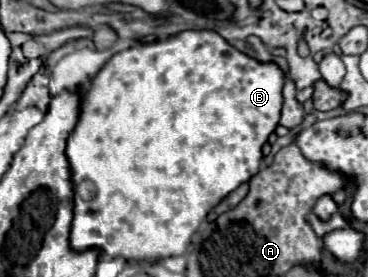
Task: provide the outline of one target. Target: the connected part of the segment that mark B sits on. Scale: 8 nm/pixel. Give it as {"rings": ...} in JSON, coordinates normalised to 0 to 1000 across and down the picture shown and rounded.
{"rings":[[[497,108],[476,130],[459,130],[448,144],[427,144],[410,159],[372,159],[334,188],[318,188],[242,296],[242,310],[226,332],[226,375],[215,440],[188,491],[182,513],[182,570],[198,621],[198,671],[204,671],[204,780],[193,809],[193,888],[204,903],[236,903],[236,895],[269,895],[274,931],[302,939],[318,924],[334,924],[345,939],[427,939],[454,924],[503,917],[503,895],[541,823],[546,794],[579,758],[617,700],[628,700],[639,679],[649,679],[660,657],[677,657],[709,599],[709,534],[726,513],[731,484],[747,477],[758,448],[758,404],[769,383],[764,318],[774,303],[769,260],[747,245],[747,231],[704,231],[698,217],[677,209],[671,195],[633,173],[611,137],[601,137],[579,108]]]}

